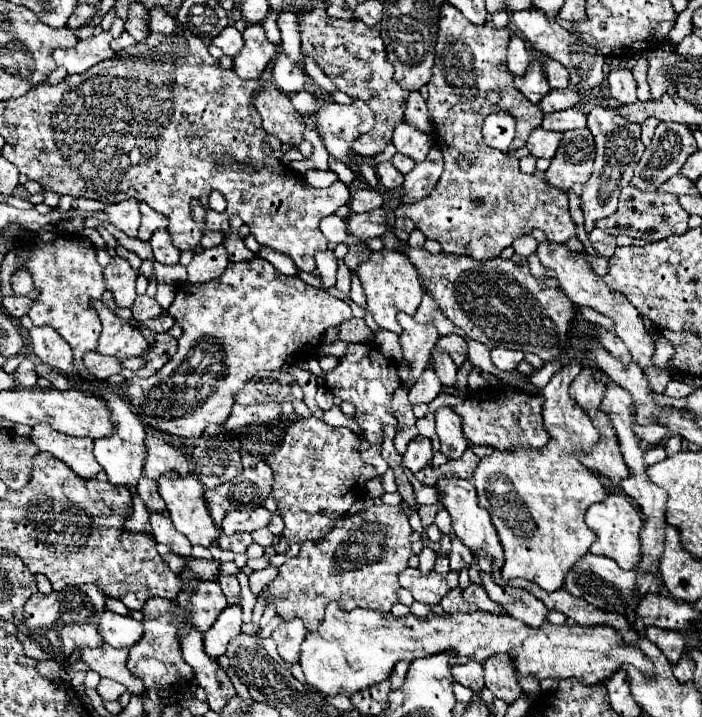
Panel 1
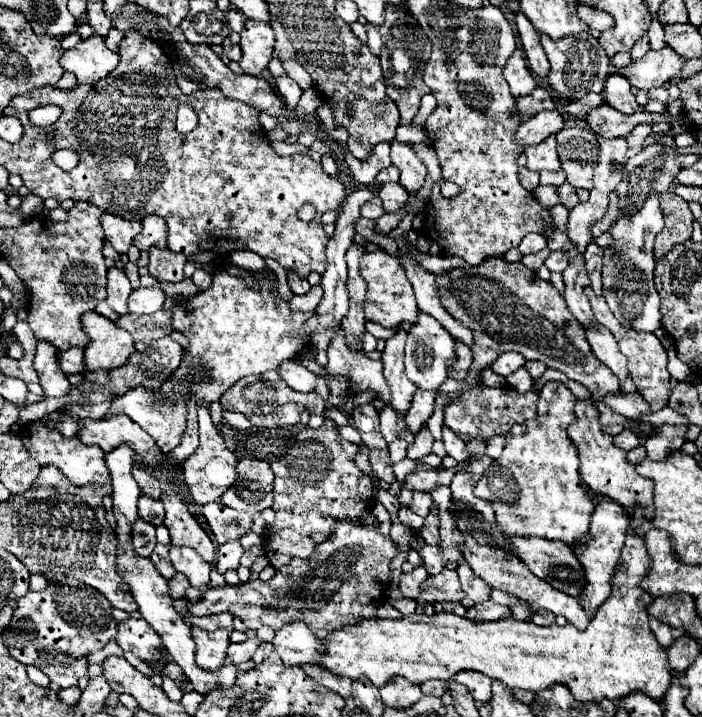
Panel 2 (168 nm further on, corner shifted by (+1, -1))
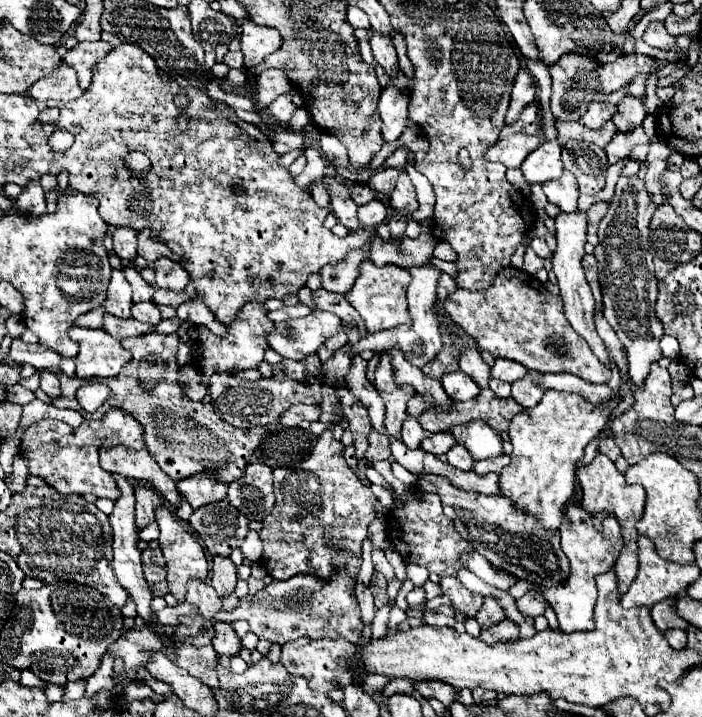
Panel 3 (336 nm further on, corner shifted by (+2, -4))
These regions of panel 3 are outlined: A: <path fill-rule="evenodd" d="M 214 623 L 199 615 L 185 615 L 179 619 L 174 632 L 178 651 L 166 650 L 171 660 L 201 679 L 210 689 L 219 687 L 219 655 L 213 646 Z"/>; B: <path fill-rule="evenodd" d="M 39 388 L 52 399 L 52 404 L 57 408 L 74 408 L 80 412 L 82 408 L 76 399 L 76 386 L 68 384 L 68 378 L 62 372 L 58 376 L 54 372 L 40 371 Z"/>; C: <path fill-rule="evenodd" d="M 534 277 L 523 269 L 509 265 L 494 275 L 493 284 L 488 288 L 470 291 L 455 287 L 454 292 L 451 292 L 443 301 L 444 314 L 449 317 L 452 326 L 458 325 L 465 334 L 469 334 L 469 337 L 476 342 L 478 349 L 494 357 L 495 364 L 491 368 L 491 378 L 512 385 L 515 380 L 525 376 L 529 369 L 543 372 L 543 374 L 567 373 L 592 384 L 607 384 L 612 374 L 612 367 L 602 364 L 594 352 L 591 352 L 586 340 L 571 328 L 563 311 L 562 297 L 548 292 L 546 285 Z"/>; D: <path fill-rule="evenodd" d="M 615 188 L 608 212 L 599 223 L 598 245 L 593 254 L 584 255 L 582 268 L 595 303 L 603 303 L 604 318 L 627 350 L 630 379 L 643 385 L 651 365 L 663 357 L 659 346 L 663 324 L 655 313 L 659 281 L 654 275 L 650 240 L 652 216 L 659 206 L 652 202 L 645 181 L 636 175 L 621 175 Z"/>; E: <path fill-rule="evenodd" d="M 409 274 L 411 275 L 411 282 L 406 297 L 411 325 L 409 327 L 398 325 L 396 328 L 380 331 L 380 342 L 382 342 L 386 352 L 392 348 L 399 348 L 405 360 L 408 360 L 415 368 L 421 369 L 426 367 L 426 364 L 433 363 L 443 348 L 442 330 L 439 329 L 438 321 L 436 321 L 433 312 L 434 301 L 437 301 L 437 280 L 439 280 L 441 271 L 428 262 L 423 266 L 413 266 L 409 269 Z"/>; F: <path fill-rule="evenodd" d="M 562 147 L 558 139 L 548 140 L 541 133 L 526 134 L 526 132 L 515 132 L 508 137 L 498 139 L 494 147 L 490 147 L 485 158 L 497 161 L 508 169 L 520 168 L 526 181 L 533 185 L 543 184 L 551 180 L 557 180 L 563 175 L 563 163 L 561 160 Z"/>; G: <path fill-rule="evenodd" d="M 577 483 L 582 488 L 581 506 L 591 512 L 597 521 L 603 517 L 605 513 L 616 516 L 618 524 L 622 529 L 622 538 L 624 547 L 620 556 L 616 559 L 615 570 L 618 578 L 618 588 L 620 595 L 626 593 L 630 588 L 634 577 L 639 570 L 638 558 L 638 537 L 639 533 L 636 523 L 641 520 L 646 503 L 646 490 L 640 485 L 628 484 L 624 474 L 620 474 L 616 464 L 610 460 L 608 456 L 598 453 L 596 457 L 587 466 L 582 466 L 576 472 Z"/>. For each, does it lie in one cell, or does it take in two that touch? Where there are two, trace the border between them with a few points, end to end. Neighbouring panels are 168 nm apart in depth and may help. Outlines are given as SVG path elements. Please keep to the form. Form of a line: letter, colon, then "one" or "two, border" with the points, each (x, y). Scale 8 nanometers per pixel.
A: one
B: two, border (58, 376), (60, 394), (52, 399)
C: two, border (494, 358), (507, 357), (513, 359), (521, 363), (526, 369)
D: two, border (593, 254), (597, 262), (598, 282), (603, 302)
E: one
F: two, border (545, 139), (521, 162), (519, 167)
G: one

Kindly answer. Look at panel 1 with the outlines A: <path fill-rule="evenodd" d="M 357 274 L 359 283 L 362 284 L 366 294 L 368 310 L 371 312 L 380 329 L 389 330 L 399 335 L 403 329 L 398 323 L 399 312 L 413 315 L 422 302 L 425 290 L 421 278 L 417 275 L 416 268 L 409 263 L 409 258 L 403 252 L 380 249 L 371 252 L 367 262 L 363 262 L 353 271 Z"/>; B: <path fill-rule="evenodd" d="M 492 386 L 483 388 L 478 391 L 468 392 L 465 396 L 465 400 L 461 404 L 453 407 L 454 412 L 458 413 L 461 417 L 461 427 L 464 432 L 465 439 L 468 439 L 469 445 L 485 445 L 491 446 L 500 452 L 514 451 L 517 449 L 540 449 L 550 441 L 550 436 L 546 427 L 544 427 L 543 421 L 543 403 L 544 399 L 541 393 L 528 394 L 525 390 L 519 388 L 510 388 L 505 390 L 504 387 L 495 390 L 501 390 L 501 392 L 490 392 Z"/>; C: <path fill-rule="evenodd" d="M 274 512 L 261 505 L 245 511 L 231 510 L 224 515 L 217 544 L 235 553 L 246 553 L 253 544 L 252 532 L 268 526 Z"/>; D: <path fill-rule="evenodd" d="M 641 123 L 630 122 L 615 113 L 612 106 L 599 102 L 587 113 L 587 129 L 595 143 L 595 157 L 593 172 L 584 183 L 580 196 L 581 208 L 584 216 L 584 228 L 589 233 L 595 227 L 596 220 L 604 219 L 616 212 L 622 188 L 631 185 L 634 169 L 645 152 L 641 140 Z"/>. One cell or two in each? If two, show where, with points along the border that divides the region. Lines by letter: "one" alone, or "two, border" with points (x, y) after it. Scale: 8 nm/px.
A: one
B: one
C: two, border (251, 533), (249, 531), (236, 531), (229, 535), (220, 534)
D: one

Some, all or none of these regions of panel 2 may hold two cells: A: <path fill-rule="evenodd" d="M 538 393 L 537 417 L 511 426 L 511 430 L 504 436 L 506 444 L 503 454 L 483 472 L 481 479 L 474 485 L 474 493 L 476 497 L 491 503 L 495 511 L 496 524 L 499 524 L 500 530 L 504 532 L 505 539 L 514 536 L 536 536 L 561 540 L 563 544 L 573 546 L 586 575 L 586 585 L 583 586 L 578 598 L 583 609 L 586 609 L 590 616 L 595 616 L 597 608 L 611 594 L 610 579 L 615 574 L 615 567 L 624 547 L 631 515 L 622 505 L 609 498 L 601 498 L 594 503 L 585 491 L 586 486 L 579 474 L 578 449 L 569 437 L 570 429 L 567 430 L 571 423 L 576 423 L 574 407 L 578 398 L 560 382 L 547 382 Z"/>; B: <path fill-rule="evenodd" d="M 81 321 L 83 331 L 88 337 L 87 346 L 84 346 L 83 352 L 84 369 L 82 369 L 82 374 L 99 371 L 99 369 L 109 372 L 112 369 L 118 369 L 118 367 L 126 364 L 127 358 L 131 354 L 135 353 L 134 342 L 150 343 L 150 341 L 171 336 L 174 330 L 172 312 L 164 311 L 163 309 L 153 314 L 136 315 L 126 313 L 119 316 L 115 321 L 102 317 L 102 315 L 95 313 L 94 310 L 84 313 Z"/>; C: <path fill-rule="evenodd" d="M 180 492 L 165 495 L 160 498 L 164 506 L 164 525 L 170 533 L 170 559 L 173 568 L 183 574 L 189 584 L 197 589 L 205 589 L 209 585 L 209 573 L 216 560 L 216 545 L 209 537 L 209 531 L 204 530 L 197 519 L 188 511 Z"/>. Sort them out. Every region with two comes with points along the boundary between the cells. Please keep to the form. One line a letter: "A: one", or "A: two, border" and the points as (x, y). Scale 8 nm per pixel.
A: two, border (595, 503), (589, 517), (588, 534), (581, 542), (572, 545)
B: two, border (113, 322), (126, 330), (134, 341)
C: two, border (170, 546), (181, 545), (194, 548), (206, 561), (212, 563)

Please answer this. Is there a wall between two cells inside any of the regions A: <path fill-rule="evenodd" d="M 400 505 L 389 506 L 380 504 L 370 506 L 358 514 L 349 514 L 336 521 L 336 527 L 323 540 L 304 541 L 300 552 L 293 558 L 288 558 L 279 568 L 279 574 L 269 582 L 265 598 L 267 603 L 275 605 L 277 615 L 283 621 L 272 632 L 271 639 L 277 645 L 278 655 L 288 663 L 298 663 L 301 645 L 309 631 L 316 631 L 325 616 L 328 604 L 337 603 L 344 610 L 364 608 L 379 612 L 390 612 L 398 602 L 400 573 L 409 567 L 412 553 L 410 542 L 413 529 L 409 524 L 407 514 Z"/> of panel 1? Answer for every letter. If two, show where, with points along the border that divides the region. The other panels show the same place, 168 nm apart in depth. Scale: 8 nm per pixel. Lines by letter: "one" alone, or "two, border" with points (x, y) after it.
A: two, border (283, 621), (298, 618), (309, 630)

